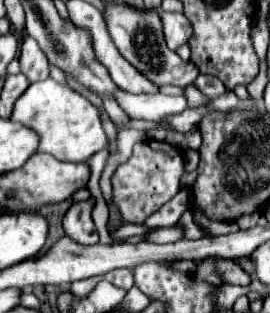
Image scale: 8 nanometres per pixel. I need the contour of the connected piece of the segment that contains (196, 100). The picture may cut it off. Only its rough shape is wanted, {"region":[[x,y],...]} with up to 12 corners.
{"region":[[192,84],[186,88],[190,108],[202,106],[208,98]]}

